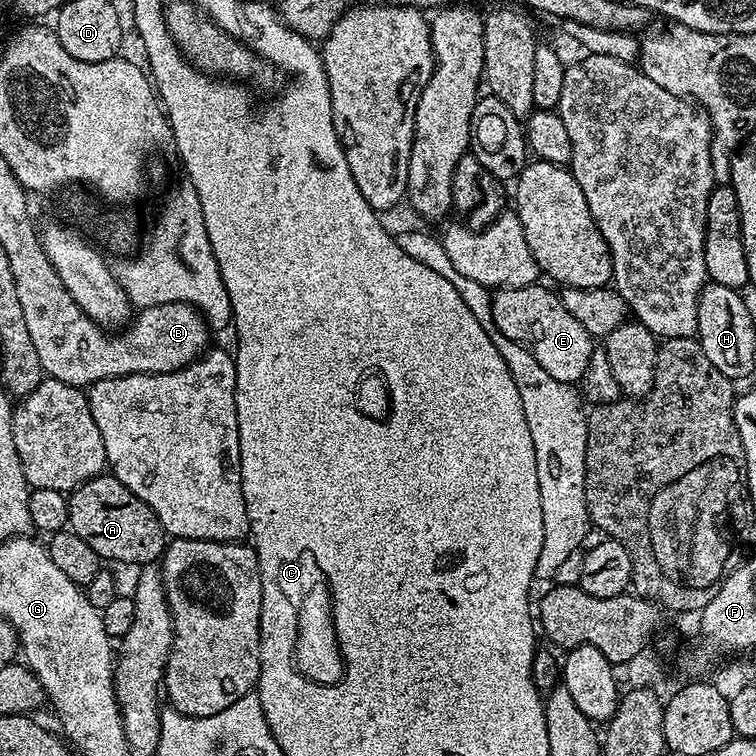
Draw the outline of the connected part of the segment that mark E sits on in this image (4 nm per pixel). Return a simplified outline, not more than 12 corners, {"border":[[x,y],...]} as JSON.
{"border":[[537,282],[492,292],[495,331],[575,385],[594,337]]}

